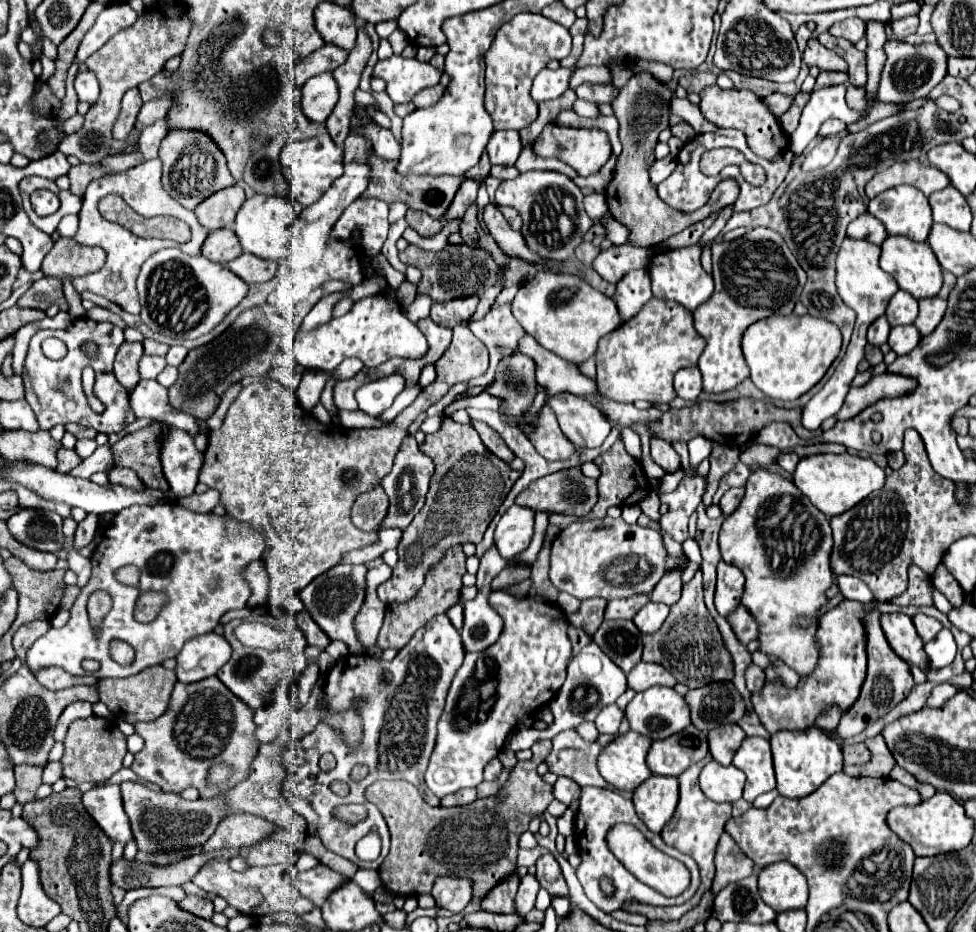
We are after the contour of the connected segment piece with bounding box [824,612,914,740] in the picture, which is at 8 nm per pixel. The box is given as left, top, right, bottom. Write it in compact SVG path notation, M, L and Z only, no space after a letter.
M870 614L866 620L866 634L868 634L868 676L866 676L866 682L862 686L862 692L858 696L858 700L842 714L842 720L838 724L838 728L834 732L824 732L826 736L834 738L834 740L846 740L846 738L852 738L856 734L860 734L868 724L872 724L874 720L882 718L892 706L896 706L900 700L906 698L906 694L912 690L914 686L914 680L912 680L912 674L910 674L910 668L904 660L900 660L890 644L886 642L884 638L884 632L880 628L880 620L878 620L878 614Z

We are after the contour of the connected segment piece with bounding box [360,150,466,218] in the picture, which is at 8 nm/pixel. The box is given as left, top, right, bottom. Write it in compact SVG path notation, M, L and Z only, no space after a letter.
M374 150L370 152L368 164L370 164L370 184L360 198L376 198L376 200L384 200L386 204L406 202L408 208L422 210L422 212L430 214L432 218L444 216L444 212L450 206L456 190L466 180L466 176L462 176L462 174L460 176L428 176L428 174L426 176L414 176L414 174L404 176L396 170L398 162L388 162L388 160L380 158Z

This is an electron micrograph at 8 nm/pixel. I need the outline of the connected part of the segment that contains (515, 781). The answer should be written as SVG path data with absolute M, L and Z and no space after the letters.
M528 760L528 762L518 762L518 764L514 766L514 770L512 770L508 782L502 786L502 790L500 790L498 796L482 798L482 800L476 800L476 802L472 802L472 804L468 804L468 806L460 806L460 808L458 808L458 806L456 806L456 808L444 808L444 806L432 808L432 806L428 806L428 804L422 800L422 796L420 796L420 792L416 790L416 786L412 786L412 784L406 782L406 780L378 780L378 782L374 782L372 786L368 786L364 794L366 794L366 800L368 800L368 802L372 802L372 804L376 804L376 806L380 808L380 812L382 812L382 816L384 816L388 828L390 828L390 836L392 836L390 852L388 852L388 856L384 858L384 862L380 864L380 868L378 868L380 882L382 882L382 888L384 888L384 890L388 890L388 892L392 892L392 894L396 894L396 896L428 894L428 892L432 890L432 880L434 880L436 876L440 876L440 874L458 874L458 876L472 876L472 880L474 880L474 884L476 884L476 888L474 888L474 900L476 900L476 902L480 902L482 896L488 894L488 890L496 884L496 880L502 880L508 872L514 872L514 870L516 870L516 854L518 854L518 838L520 838L520 834L526 832L526 830L528 830L528 822L530 822L536 814L542 814L542 812L548 808L548 804L554 800L554 796L552 796L552 784L546 784L546 782L540 778L540 774L536 772L536 766L534 766L532 760Z

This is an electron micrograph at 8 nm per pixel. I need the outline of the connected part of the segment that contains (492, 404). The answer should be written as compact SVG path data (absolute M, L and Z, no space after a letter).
M478 394L478 396L474 396L474 398L452 403L443 410L443 413L450 416L453 412L468 407L488 408L488 410L496 410L496 412L498 412L498 408L500 408L498 402L500 402L500 398L496 398L496 396L492 396L492 394Z

